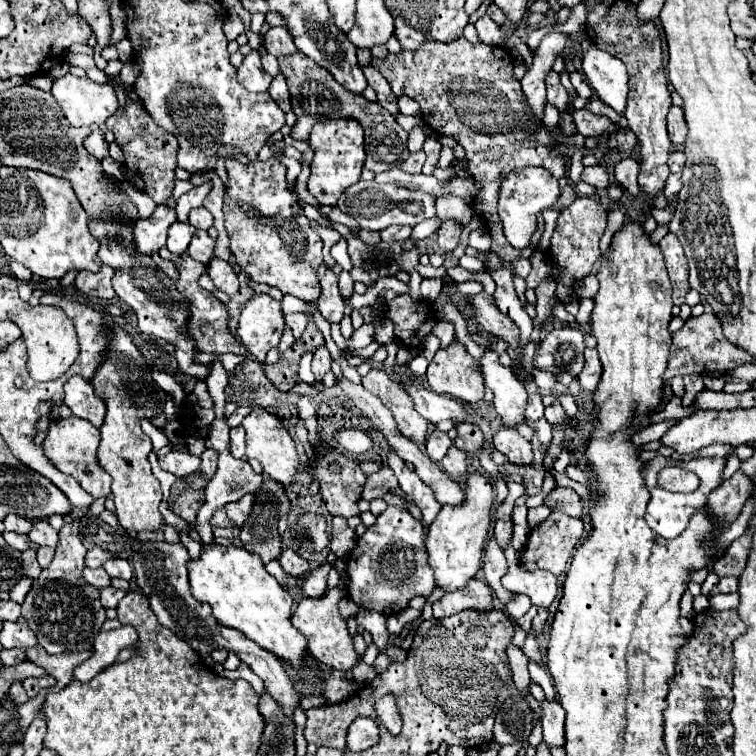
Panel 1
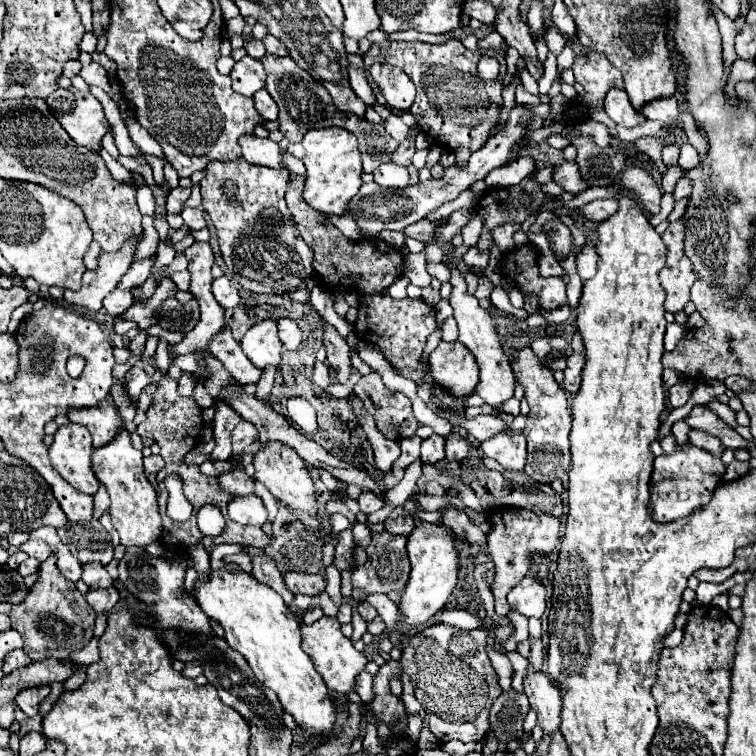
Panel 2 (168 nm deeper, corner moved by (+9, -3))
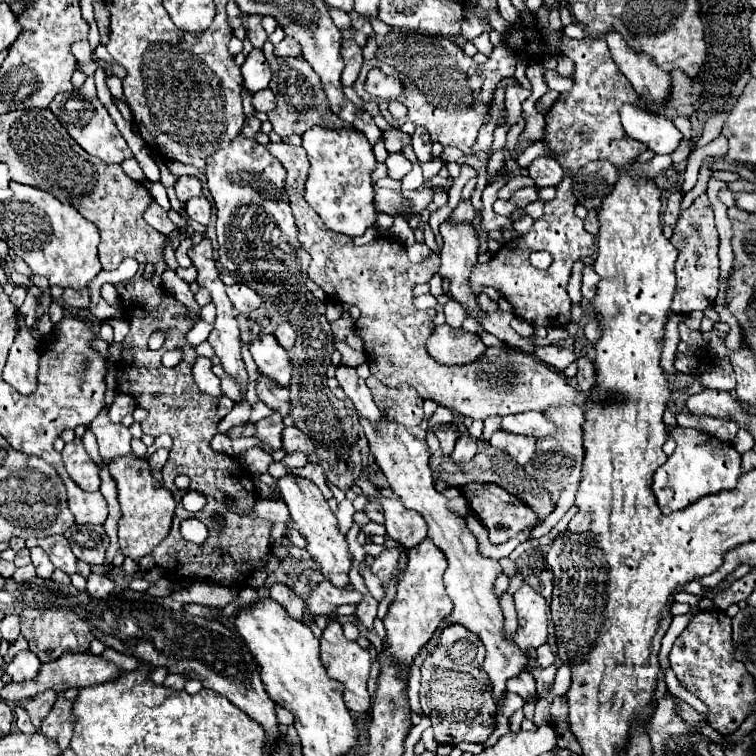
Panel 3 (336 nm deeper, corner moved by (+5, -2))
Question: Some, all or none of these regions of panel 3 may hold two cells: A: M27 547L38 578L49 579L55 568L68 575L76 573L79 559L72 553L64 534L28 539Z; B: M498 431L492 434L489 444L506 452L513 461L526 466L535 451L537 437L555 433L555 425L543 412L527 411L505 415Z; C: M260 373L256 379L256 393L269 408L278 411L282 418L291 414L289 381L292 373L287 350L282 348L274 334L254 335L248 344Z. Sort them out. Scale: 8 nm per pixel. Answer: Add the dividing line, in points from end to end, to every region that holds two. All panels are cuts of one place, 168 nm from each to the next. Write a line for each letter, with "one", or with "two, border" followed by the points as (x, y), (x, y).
A: two, border (29, 548), (32, 545), (38, 545), (55, 567)
B: two, border (499, 430), (514, 434), (530, 435), (535, 438)
C: two, border (260, 374), (269, 376), (277, 384), (287, 387)

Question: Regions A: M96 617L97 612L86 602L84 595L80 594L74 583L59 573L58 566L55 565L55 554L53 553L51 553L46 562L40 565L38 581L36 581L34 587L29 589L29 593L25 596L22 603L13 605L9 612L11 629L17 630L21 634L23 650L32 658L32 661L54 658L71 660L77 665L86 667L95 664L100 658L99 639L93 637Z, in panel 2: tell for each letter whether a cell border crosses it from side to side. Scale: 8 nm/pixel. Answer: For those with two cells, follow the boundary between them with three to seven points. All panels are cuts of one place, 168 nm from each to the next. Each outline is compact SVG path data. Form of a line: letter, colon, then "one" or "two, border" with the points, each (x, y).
A: two, border (93, 637), (81, 649), (73, 652), (69, 659)

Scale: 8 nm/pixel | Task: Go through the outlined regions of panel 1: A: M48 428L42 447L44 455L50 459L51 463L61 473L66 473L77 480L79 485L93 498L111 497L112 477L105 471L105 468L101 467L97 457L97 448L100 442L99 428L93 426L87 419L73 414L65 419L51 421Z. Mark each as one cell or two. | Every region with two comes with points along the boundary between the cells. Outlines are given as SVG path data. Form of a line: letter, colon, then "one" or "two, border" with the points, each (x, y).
A: one

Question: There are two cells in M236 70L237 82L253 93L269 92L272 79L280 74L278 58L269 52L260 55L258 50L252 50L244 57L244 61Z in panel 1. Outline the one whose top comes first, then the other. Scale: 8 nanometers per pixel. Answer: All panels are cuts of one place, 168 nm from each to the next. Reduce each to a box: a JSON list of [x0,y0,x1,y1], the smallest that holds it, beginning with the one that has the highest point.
[[236,50,274,93],[260,52,280,77]]

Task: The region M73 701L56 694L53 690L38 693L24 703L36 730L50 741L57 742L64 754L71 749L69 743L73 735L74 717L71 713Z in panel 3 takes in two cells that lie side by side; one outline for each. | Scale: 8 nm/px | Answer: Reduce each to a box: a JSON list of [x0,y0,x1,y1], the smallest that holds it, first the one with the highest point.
[[24,690,59,730],[39,696,74,754]]

